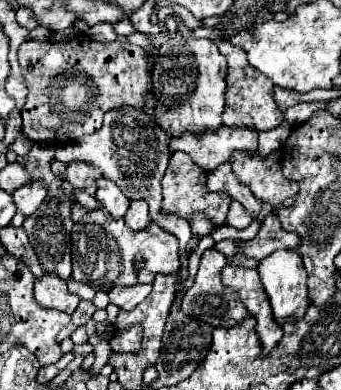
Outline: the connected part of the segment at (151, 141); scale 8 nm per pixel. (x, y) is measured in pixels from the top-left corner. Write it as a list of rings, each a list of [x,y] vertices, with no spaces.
[[[128,106],[106,112],[104,124],[98,132],[90,136],[82,136],[74,142],[60,144],[56,148],[56,160],[70,164],[70,162],[86,162],[94,168],[100,168],[102,176],[110,182],[114,182],[130,200],[146,200],[152,210],[152,220],[162,226],[166,232],[174,234],[180,242],[180,272],[176,282],[176,300],[182,300],[184,296],[184,284],[188,280],[188,242],[194,238],[194,232],[190,224],[182,218],[174,216],[162,216],[162,174],[168,166],[168,136],[162,134],[162,130],[154,124],[154,120],[142,112],[142,110],[130,110]]]

